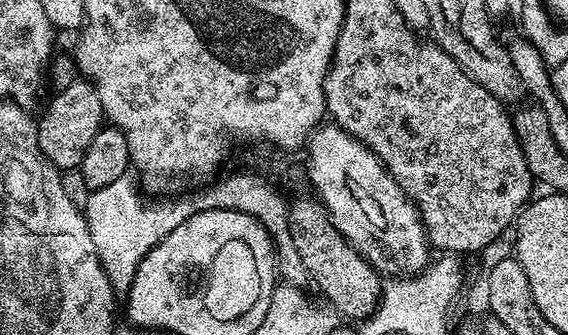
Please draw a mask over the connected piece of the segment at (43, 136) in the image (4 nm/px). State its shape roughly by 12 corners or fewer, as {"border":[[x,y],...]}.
{"border":[[78,77],[37,120],[59,171],[78,168],[104,125],[100,97]]}

